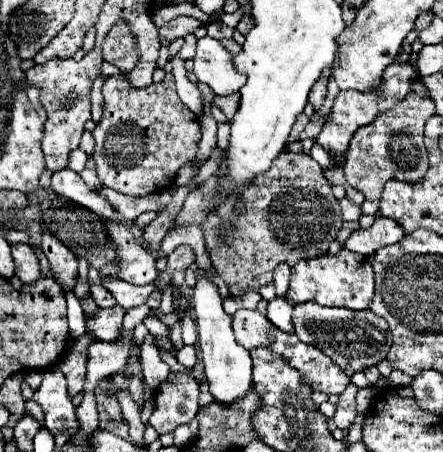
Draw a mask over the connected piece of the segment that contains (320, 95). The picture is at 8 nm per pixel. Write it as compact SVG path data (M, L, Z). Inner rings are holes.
M324 69L324 73L320 75L320 81L316 81L316 85L312 87L312 93L310 93L310 103L314 105L314 109L318 111L324 103L324 97L326 97L326 85L328 85L328 77L330 77L330 69Z

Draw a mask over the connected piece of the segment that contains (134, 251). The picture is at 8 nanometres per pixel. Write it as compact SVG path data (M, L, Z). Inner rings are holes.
M106 221L110 237L118 245L118 257L112 265L106 265L100 271L110 271L110 275L116 275L122 281L134 283L134 285L148 285L156 279L158 269L154 257L132 237L132 231L116 221Z

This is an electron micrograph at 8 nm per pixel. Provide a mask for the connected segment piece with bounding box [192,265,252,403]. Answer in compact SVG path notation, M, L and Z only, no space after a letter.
M192 265L192 271L196 275L196 285L194 285L194 311L196 311L196 329L198 329L198 343L200 343L200 349L202 349L202 359L204 359L204 375L210 383L210 391L214 395L216 401L220 403L232 403L232 401L238 401L240 397L246 395L246 391L250 389L252 385L252 359L250 359L250 353L236 343L234 339L234 329L232 329L232 317L226 315L226 311L222 309L222 295L218 293L218 285L214 283L212 279L212 271L214 267L210 269L202 269L202 267L196 267Z

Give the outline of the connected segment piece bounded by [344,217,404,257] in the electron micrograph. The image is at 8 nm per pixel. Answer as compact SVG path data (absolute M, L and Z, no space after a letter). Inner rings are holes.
M378 217L370 229L356 229L344 243L346 249L360 253L360 255L372 255L384 245L392 245L404 237L404 229L388 219L388 217Z

